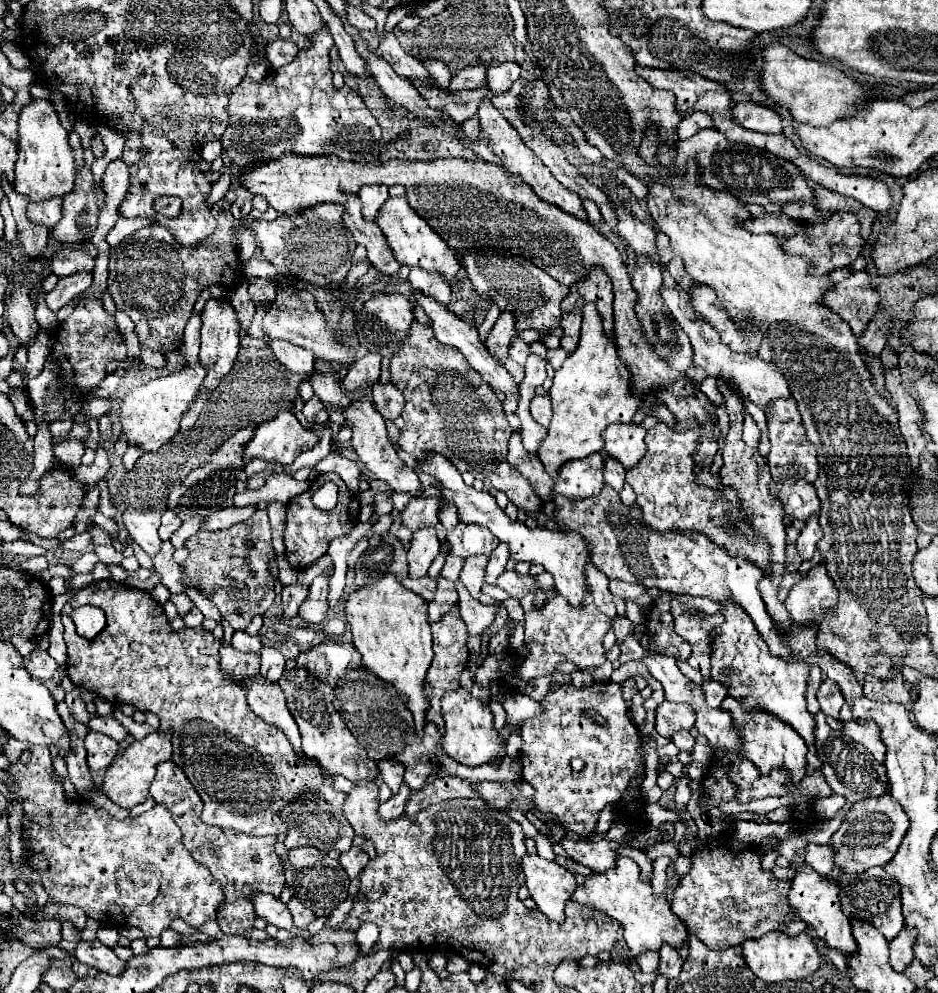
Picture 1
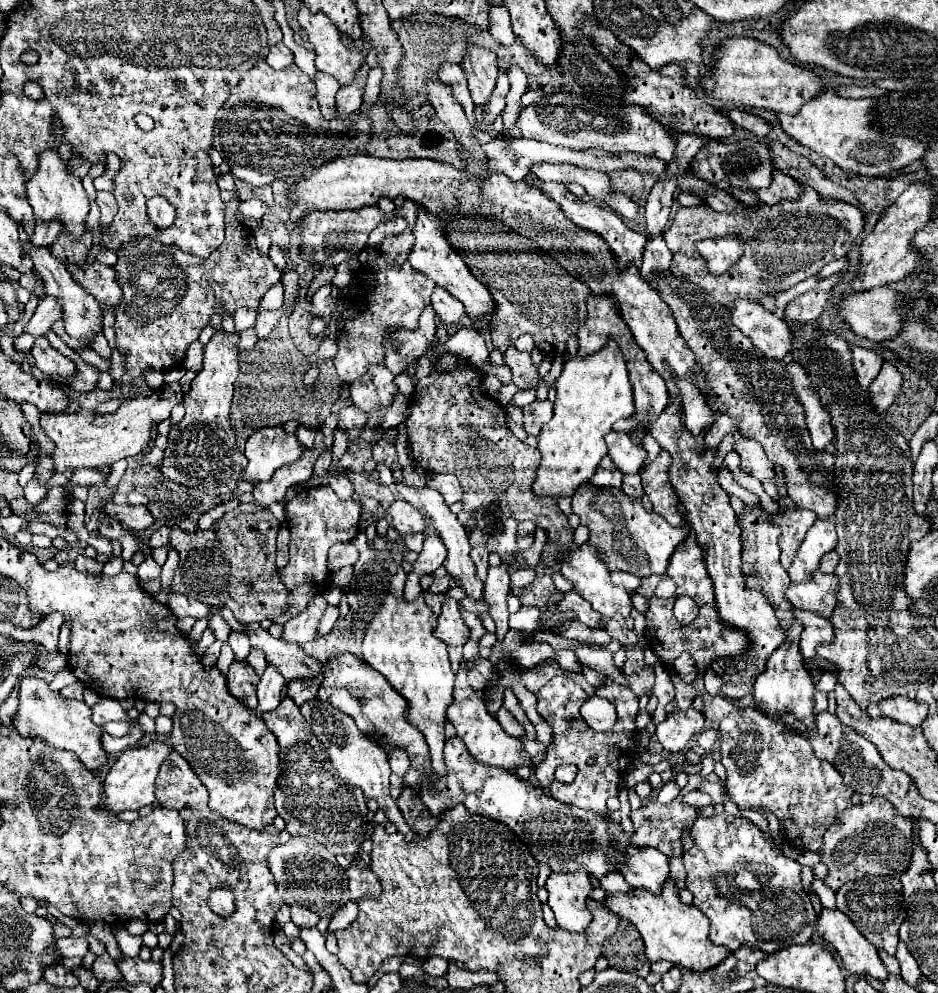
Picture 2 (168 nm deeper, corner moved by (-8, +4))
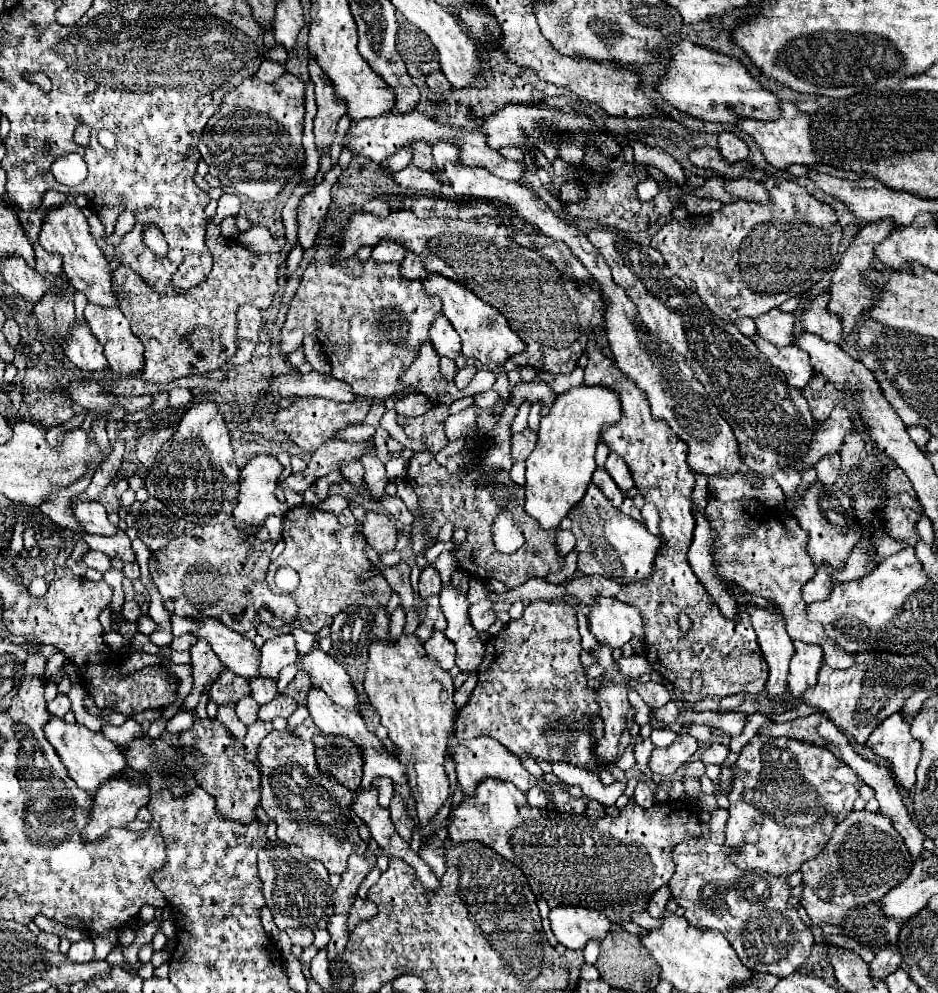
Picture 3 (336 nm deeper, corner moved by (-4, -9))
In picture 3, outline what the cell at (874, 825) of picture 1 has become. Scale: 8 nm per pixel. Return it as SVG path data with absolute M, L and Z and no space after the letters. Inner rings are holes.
M852 811L832 833L824 851L802 865L804 891L802 905L814 925L840 925L848 909L858 903L880 901L890 889L900 885L912 871L910 857L902 835L892 827L890 817L870 811Z

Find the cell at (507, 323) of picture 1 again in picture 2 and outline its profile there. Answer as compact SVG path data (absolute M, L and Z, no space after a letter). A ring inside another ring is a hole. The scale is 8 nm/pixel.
M508 348L504 352L504 362L512 370L512 384L516 384L522 390L536 388L541 378L538 368L532 364L528 352L518 352L516 348Z

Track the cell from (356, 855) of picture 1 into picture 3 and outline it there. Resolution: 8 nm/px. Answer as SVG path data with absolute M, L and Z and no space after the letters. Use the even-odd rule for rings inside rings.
M356 895L352 907L350 907L350 917L348 917L348 929L352 931L360 921L364 919L370 919L378 913L378 907L370 901L370 899L362 899Z

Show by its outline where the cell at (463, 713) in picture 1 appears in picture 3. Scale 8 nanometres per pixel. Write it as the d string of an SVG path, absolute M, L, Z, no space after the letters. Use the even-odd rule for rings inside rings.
M452 729L452 733L448 735L448 751L450 751L450 757L452 757L454 767L456 767L458 783L462 785L464 793L468 793L468 795L474 793L474 789L476 789L478 781L482 781L482 777L496 777L496 779L502 779L502 781L510 781L524 793L538 783L538 779L532 777L520 765L520 759L514 757L508 749L504 749L504 745L500 745L494 737L474 737L474 739L462 741L462 739L456 737L456 731Z

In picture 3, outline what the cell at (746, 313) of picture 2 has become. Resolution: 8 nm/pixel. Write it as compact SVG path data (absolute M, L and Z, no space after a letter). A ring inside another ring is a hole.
M754 335L754 345L758 347L758 351L780 371L784 371L788 375L788 383L792 387L802 389L810 375L812 375L812 365L810 365L810 357L806 351L802 351L796 345L786 345L786 347L776 347L770 341L764 341L760 335Z

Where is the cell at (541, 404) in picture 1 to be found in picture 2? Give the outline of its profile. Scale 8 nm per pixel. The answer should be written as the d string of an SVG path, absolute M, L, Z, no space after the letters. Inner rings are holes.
M548 400L544 402L532 402L522 408L524 410L524 430L530 436L538 436L542 426L552 420L552 404Z

